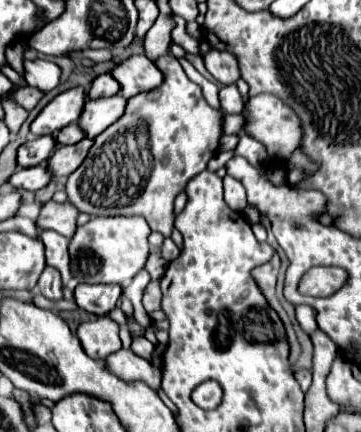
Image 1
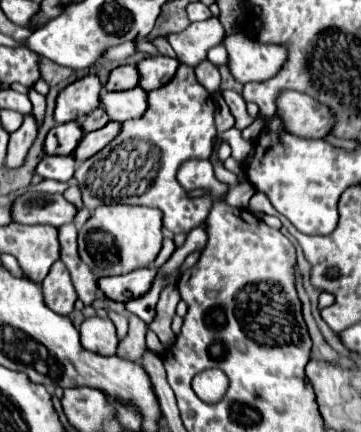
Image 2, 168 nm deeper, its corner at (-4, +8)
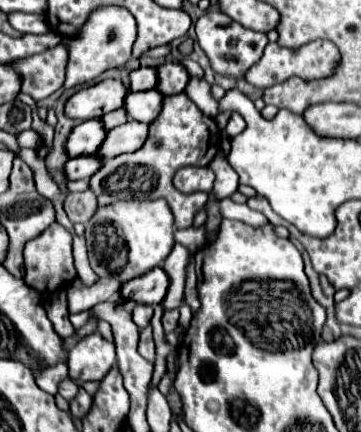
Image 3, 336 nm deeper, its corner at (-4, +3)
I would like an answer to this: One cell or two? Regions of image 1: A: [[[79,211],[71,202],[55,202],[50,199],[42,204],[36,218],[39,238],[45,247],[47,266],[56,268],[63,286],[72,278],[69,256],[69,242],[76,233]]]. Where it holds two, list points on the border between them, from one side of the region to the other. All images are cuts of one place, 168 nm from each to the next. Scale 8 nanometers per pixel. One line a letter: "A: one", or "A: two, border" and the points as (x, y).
A: two, border (40, 232), (42, 230), (57, 231), (69, 239)

